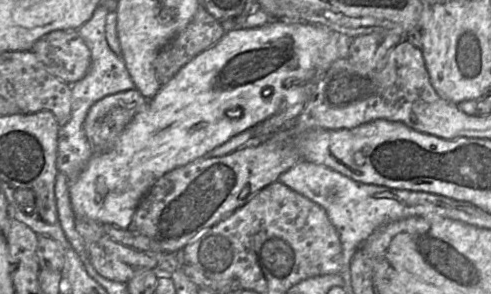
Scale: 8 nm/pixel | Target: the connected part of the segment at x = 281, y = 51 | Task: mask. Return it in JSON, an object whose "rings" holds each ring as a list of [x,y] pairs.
{"rings":[[[272,19],[261,27],[226,31],[219,42],[198,54],[195,58],[184,65],[170,80],[162,83],[157,94],[151,99],[148,99],[146,106],[135,115],[125,127],[111,149],[92,155],[79,176],[69,185],[70,202],[74,215],[87,217],[101,225],[109,223],[122,229],[131,228],[133,216],[140,201],[159,178],[177,167],[184,166],[194,160],[206,156],[210,151],[221,146],[232,137],[257,126],[270,116],[274,115],[286,102],[288,90],[294,86],[299,86],[307,82],[313,82],[315,86],[318,79],[328,70],[334,61],[349,57],[349,47],[352,39],[352,37],[339,33],[326,26],[311,24],[299,20]]]}

